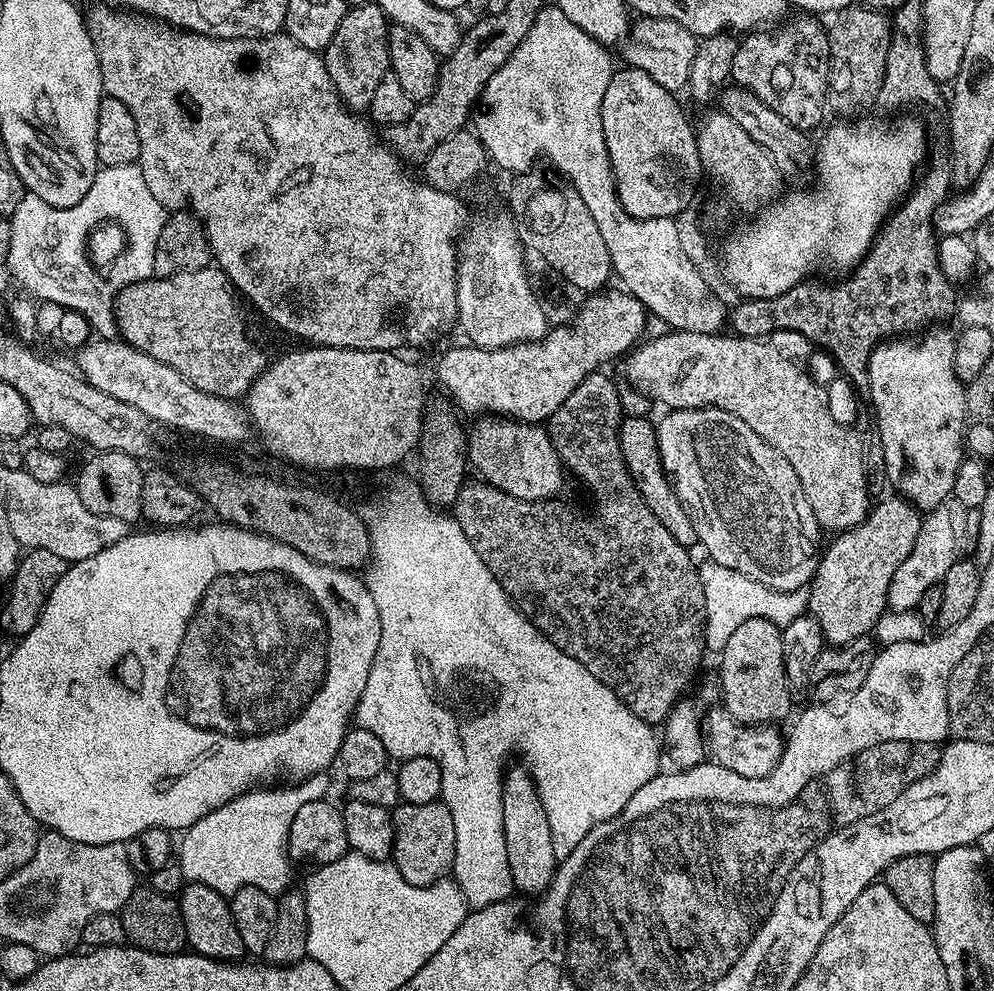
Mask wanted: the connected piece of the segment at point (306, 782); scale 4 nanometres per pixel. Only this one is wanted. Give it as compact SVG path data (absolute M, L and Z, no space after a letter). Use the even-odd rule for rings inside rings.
M317 774L273 792L268 786L257 786L194 822L178 840L178 863L185 881L210 886L229 898L245 886L283 893L289 887L290 860L284 855L288 851L288 822L298 814L298 806L329 795L326 777ZM276 852L281 852L281 856L276 856Z

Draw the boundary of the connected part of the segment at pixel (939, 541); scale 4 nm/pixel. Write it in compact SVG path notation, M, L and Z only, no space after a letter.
M951 498L944 500L937 508L931 509L921 519L920 529L918 530L918 538L914 542L914 550L910 550L910 554L906 554L906 562L902 562L902 566L898 566L898 570L894 570L894 578L890 578L890 590L888 591L889 609L897 612L906 612L915 609L916 603L922 598L922 594L926 594L926 590L930 590L930 586L941 583L946 574L946 570L950 570L950 566L954 566L954 562L958 562L965 555L964 547L970 544L970 520L968 524L969 509L962 506L962 502Z

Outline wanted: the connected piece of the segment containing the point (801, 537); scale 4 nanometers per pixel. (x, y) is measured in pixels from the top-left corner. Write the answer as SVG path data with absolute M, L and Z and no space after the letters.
M678 408L665 411L663 414L665 416L658 420L656 424L656 451L660 454L664 472L672 484L672 489L676 491L676 497L680 499L682 506L692 517L692 524L696 527L696 539L699 547L702 546L709 552L707 555L712 562L721 563L722 566L728 566L732 570L740 571L742 574L764 583L768 588L784 592L804 588L816 575L818 553L822 548L822 543L820 544L822 529L820 523L814 518L814 510L802 490L802 482L798 478L798 474L794 474L794 466L790 466L790 462L786 462L786 458L782 458L782 454L778 454L778 450L774 450L774 446L770 446L762 438L758 438L758 434L754 434L754 430L750 430L750 426L746 426L746 422L742 422L742 418L738 418L726 410L718 410L717 408Z

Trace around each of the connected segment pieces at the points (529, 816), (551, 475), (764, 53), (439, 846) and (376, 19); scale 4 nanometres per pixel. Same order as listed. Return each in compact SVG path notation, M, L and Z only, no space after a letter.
M523 763L514 764L502 776L503 863L508 864L508 872L512 875L511 887L536 898L552 885L558 859L554 852L554 840L551 838L550 821L543 809L542 798L539 797L532 773Z
M480 418L467 433L468 463L484 475L483 479L493 488L502 490L519 500L550 500L559 497L564 488L566 469L556 446L543 427L534 424L521 424L507 418Z
M815 15L794 16L771 30L747 33L737 43L730 80L733 85L750 90L762 98L762 102L766 102L770 110L782 114L790 126L811 133L812 128L819 129L825 123L823 120L828 102L828 75L832 55L828 28L820 25Z
M399 803L391 809L394 826L394 846L390 860L396 865L406 882L425 887L436 880L445 879L453 871L456 862L454 842L454 818L444 803Z
M366 2L357 8L348 8L338 30L334 30L332 43L324 49L324 65L334 82L338 98L349 112L367 113L374 89L378 82L390 71L388 63L388 29L390 21L382 9L374 2Z

